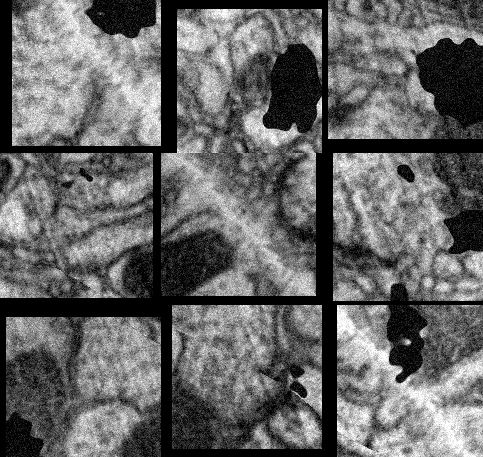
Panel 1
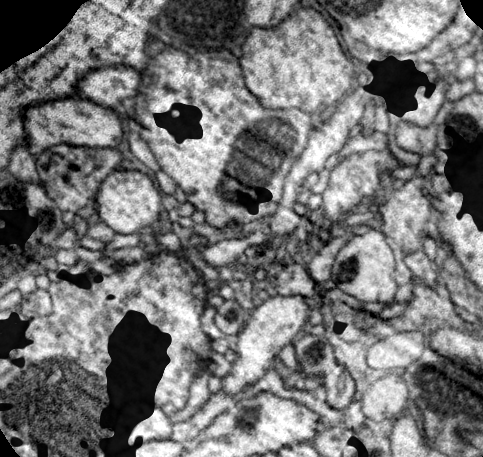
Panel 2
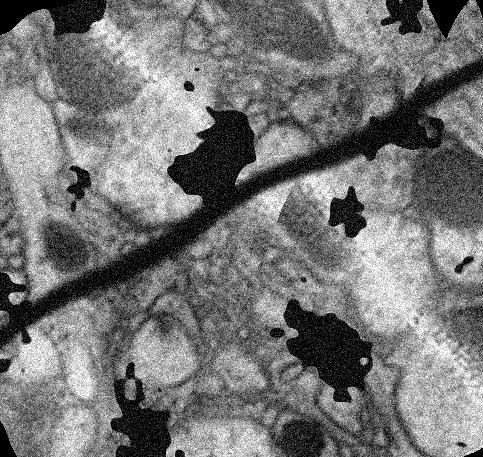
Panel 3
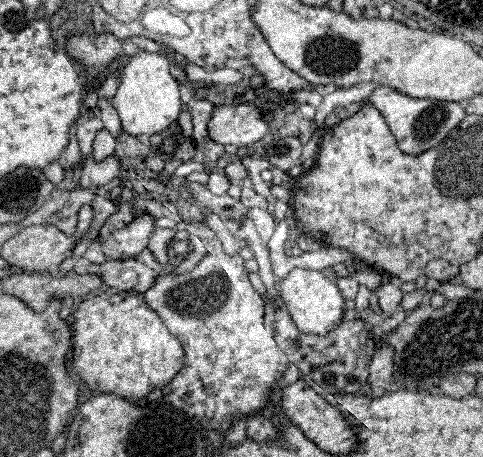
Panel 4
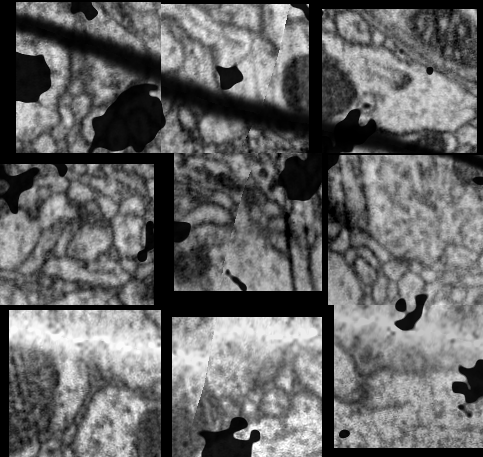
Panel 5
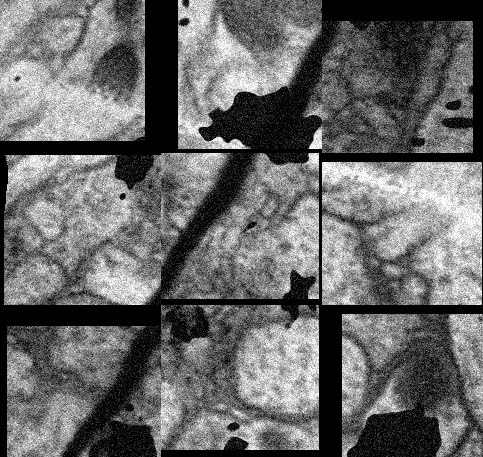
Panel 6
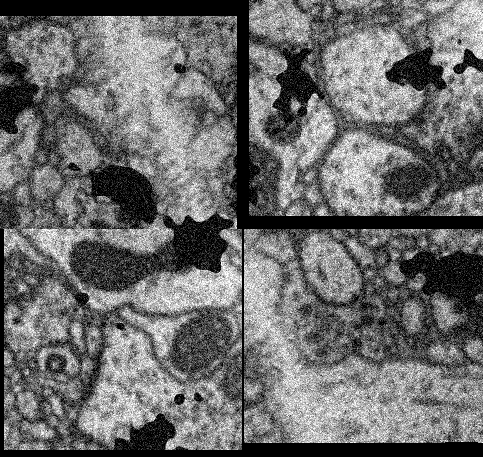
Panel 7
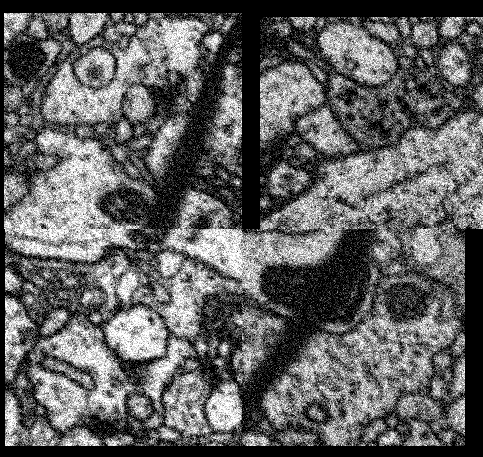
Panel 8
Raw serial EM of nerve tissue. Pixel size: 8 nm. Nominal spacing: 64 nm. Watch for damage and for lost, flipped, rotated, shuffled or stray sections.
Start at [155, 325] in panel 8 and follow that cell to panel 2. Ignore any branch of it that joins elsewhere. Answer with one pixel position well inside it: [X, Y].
[363, 267]

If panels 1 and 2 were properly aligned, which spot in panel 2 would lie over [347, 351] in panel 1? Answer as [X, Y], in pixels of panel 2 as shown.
[91, 180]

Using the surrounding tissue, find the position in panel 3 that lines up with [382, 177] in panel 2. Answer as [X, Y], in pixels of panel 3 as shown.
[274, 350]

